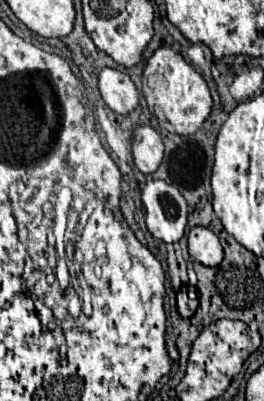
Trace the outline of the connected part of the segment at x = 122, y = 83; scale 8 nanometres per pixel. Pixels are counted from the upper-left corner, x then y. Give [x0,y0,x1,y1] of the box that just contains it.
[98,67,138,115]

